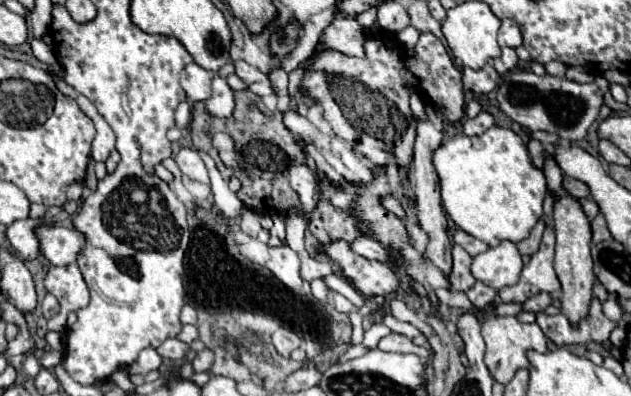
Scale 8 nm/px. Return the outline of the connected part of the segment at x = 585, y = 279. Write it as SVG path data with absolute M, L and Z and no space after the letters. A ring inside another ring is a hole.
M545 154L543 162L543 172L547 176L549 190L553 192L555 198L555 210L553 210L553 220L555 220L555 272L561 282L561 312L567 316L567 320L577 326L587 314L589 314L589 304L591 304L591 288L593 288L593 260L589 254L589 244L591 244L591 228L589 228L589 218L585 216L581 204L563 188L563 172L555 158L551 154Z

